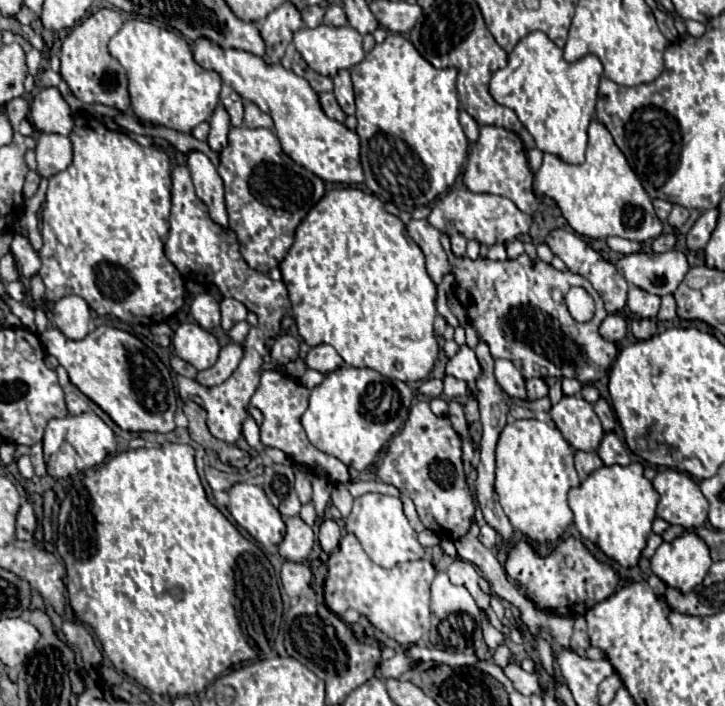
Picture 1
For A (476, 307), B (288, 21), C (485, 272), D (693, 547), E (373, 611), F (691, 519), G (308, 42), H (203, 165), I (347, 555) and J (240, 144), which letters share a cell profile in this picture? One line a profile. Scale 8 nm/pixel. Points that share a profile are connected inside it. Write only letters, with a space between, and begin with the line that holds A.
A C
B
D
E I
F
G
H
J

